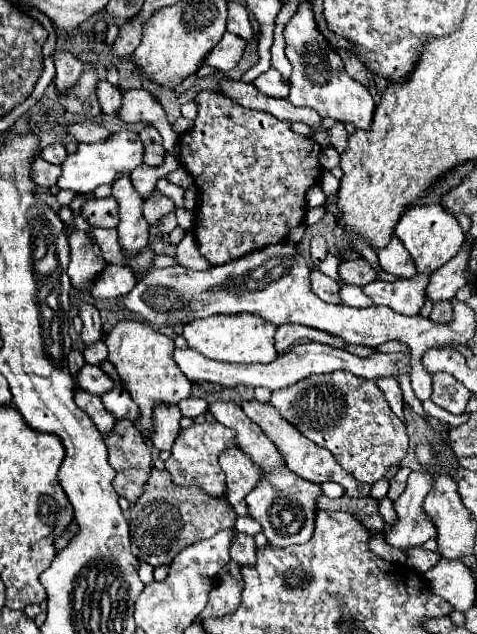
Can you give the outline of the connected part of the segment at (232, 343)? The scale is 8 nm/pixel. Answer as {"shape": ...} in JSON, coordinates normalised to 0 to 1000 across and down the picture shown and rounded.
{"shape":[[[447,497],[430,503],[405,503],[384,513],[384,532],[392,544],[438,566],[484,573],[564,573],[581,563],[572,547],[577,513],[551,506],[539,497]]]}

